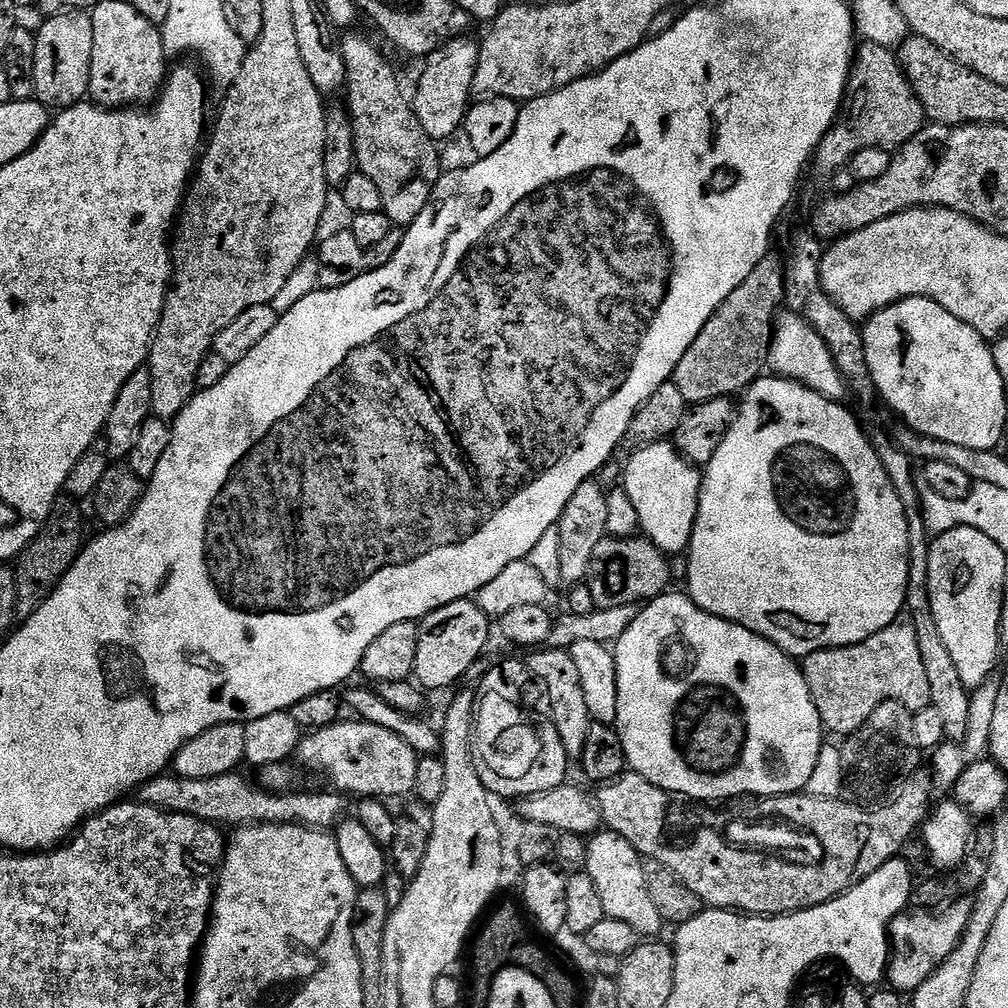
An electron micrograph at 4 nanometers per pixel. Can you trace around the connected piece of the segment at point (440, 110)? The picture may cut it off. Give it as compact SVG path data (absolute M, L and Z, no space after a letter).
M468 34L452 37L423 61L424 73L416 84L416 93L411 93L410 99L418 122L422 122L422 130L426 130L431 140L443 142L464 127L464 119L474 100L472 88L481 47L479 39L471 40L470 37Z

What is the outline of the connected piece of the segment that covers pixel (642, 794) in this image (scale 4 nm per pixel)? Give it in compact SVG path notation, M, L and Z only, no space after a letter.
M625 771L624 775L603 785L597 792L600 793L595 793L594 799L600 810L601 821L611 831L622 834L622 838L633 844L645 858L654 852L654 824L660 824L662 818L662 830L666 830L664 824L676 824L680 820L680 806L673 807L671 811L668 809L669 793L663 792L637 772Z

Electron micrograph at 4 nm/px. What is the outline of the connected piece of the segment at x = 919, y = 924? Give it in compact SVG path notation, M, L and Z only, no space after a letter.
M961 898L955 904L947 905L940 913L941 916L934 916L938 914L928 910L908 910L892 919L886 980L895 991L901 994L915 992L918 986L922 986L922 982L926 982L926 978L930 978L930 974L934 974L939 964L950 958L964 935L972 914L972 904Z

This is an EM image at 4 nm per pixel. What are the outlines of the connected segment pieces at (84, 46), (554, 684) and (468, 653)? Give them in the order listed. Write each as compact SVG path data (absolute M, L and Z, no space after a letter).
M63 12L47 17L43 23L41 28L35 29L36 99L49 110L73 108L88 96L90 58L94 54L94 22L88 12Z
M545 647L536 650L527 657L528 675L533 681L544 683L544 692L548 695L548 708L553 726L558 730L558 738L562 738L562 746L570 758L579 758L586 750L586 734L590 734L590 726L594 722L590 710L586 710L586 697L582 694L582 678L578 678L578 666L574 666L571 651Z
M475 599L455 600L428 613L419 621L418 658L415 679L421 688L448 688L456 684L476 664L476 659L488 644L490 617L482 611Z

